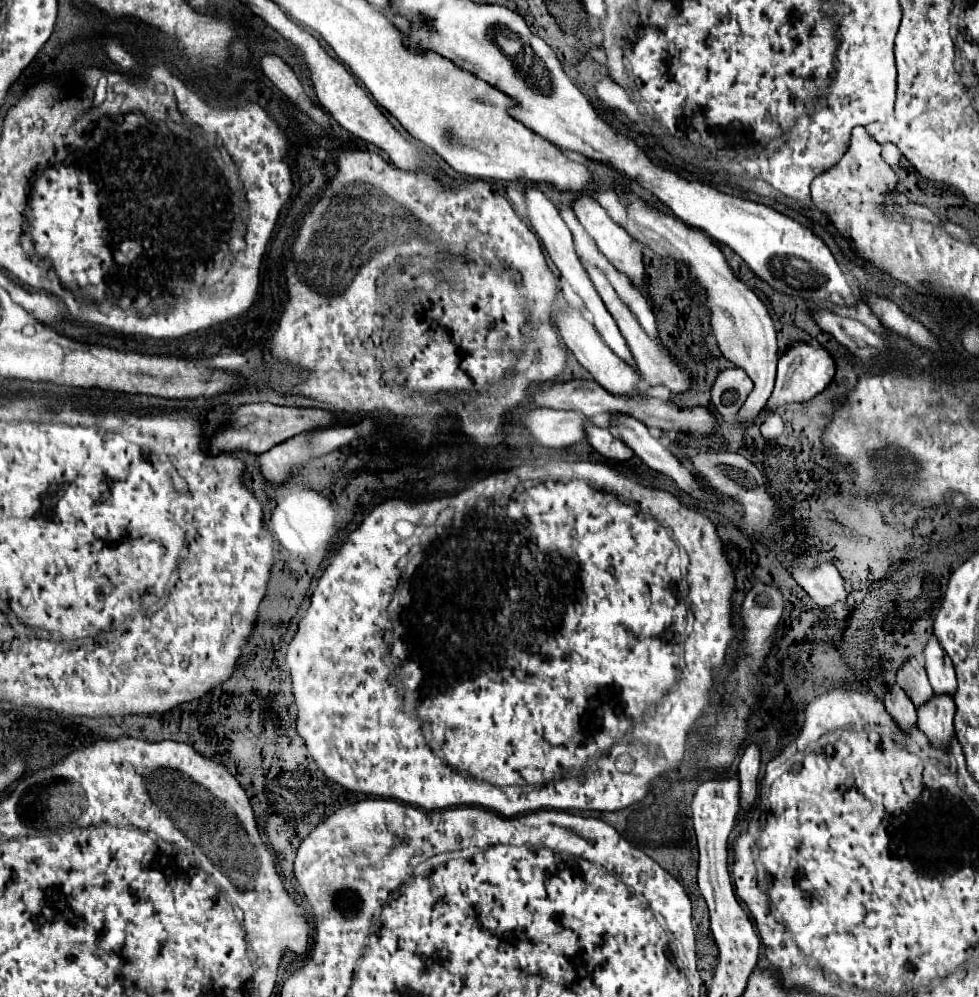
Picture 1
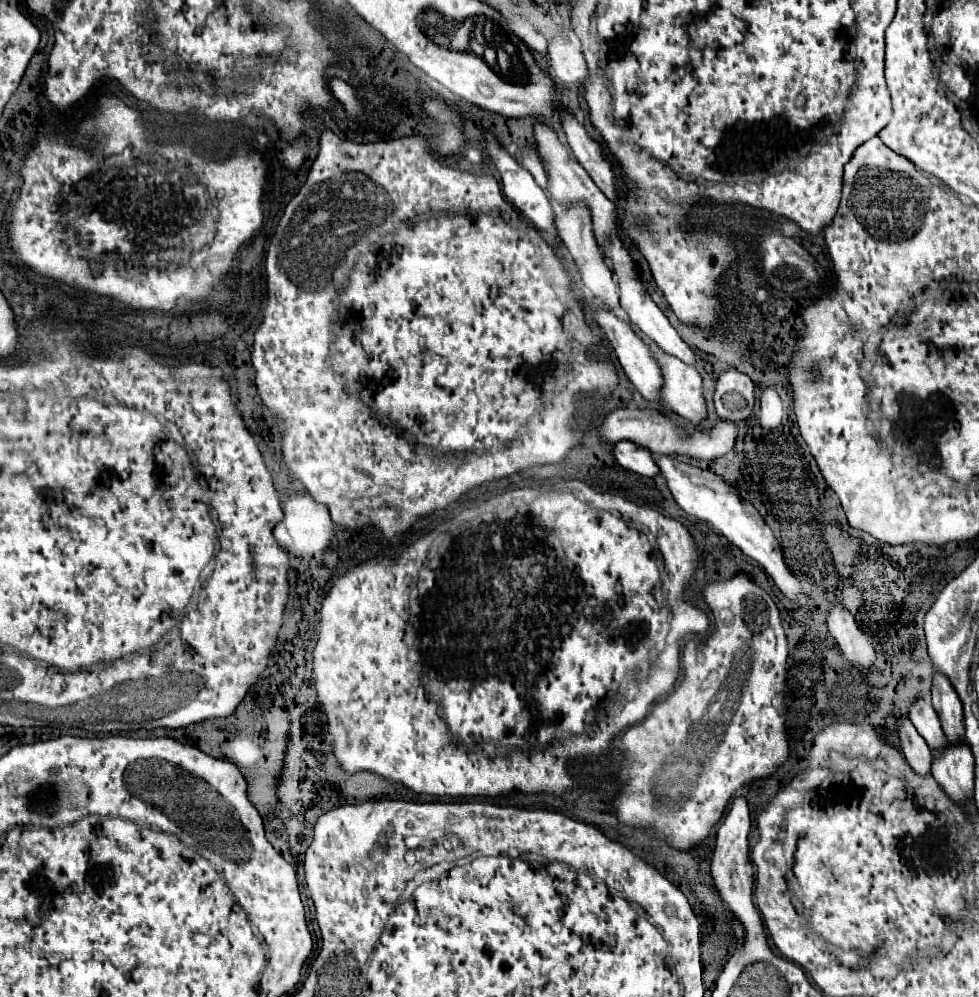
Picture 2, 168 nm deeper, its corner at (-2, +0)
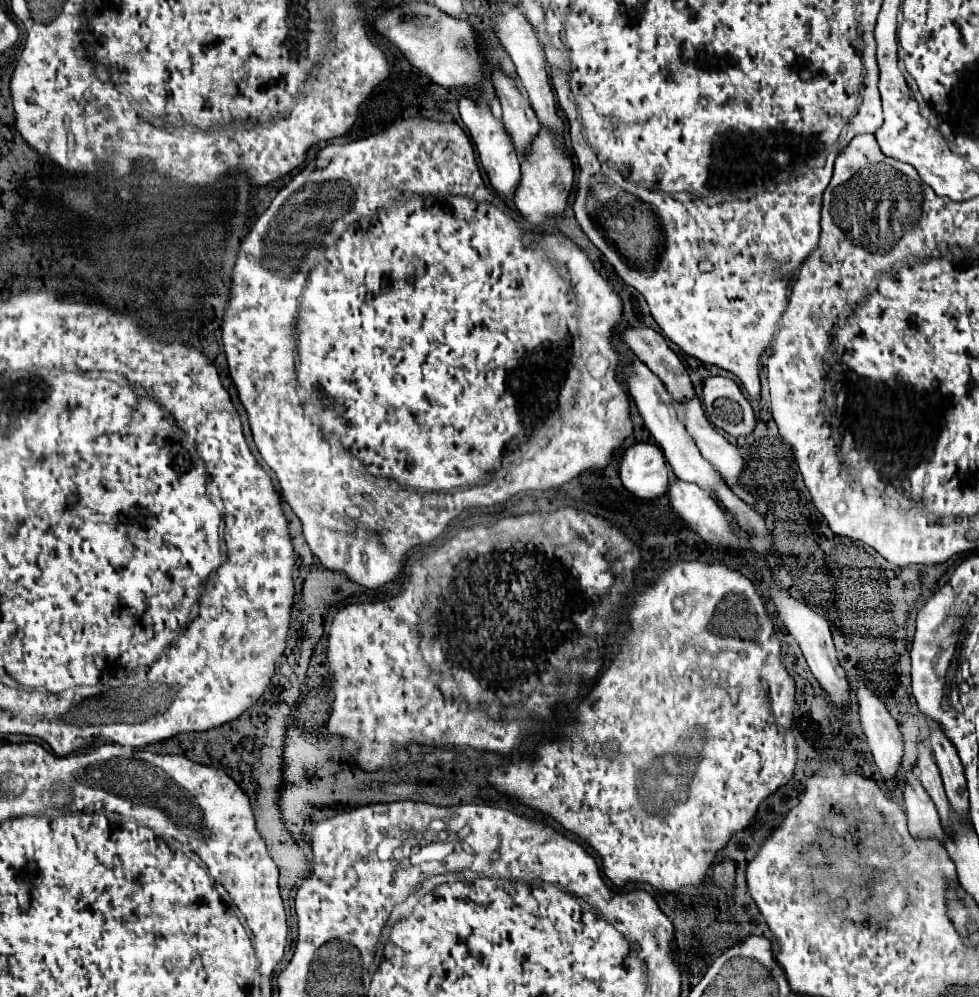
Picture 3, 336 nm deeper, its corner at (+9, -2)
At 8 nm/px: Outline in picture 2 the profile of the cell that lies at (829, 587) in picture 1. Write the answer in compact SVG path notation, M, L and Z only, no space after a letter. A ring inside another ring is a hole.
M832 601L828 603L826 623L830 635L838 641L844 657L860 671L868 671L876 659L874 645L858 625L856 617L842 603Z

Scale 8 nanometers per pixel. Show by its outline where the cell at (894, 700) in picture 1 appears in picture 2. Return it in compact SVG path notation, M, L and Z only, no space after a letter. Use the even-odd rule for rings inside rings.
M908 717L902 719L902 725L898 727L898 737L902 753L908 759L910 767L920 775L928 773L932 763L932 753L928 749L928 743L924 741L924 737L920 737L920 733L916 733L916 727Z

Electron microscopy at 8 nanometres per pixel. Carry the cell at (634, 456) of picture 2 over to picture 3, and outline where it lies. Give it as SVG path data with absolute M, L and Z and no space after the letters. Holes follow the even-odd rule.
M651 443L631 445L621 459L621 481L637 499L657 499L667 493L669 469L663 451Z

